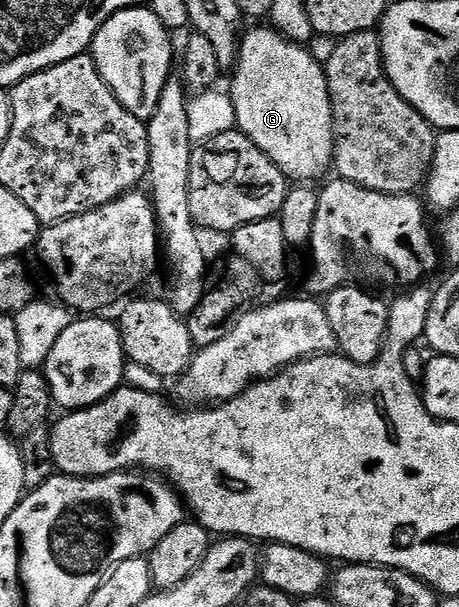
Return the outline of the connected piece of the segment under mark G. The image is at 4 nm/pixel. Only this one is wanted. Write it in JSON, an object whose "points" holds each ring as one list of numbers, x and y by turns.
{"points":[[271,27,252,29,240,38,240,52,236,54,234,72,231,74,230,94,236,108,236,124,241,133,266,151,270,159,296,183,312,183,315,177,331,170,336,156,336,131,332,125,332,100,328,90,325,66,312,56,305,46,277,33]]}

